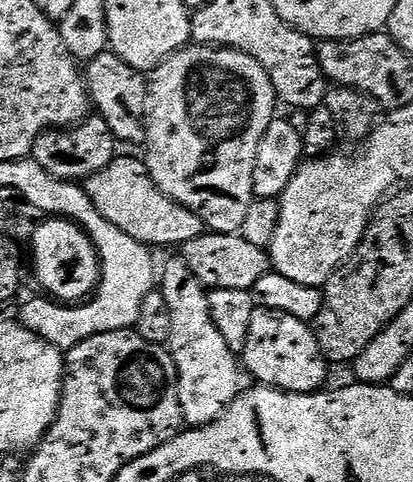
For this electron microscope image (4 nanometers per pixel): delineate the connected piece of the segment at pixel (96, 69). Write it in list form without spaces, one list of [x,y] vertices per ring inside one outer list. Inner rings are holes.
[[[107,51],[88,62],[83,76],[85,88],[96,116],[103,118],[107,127],[111,127],[118,142],[144,142],[149,108],[149,87],[146,74],[142,70],[132,69],[127,63],[123,63],[123,59],[119,59],[111,51]]]

